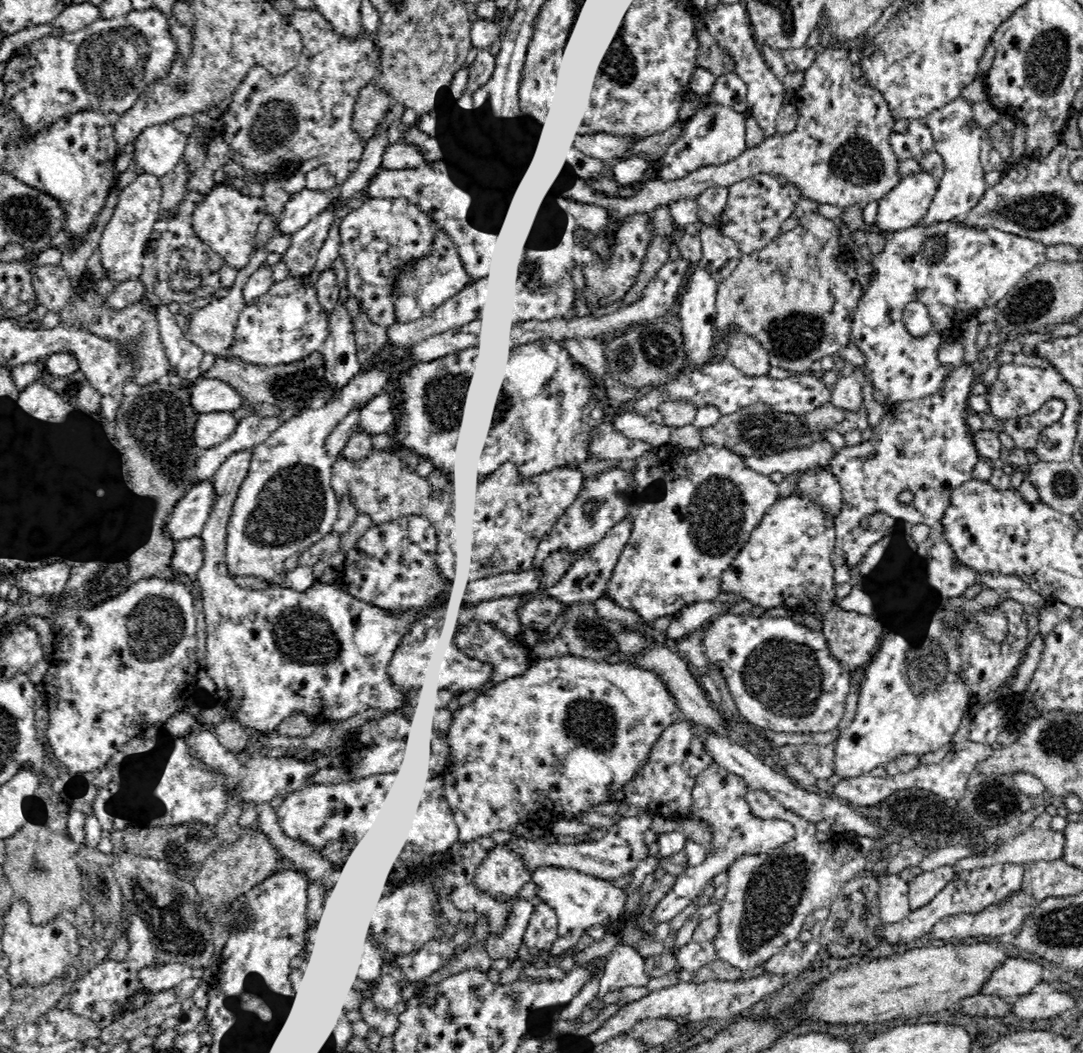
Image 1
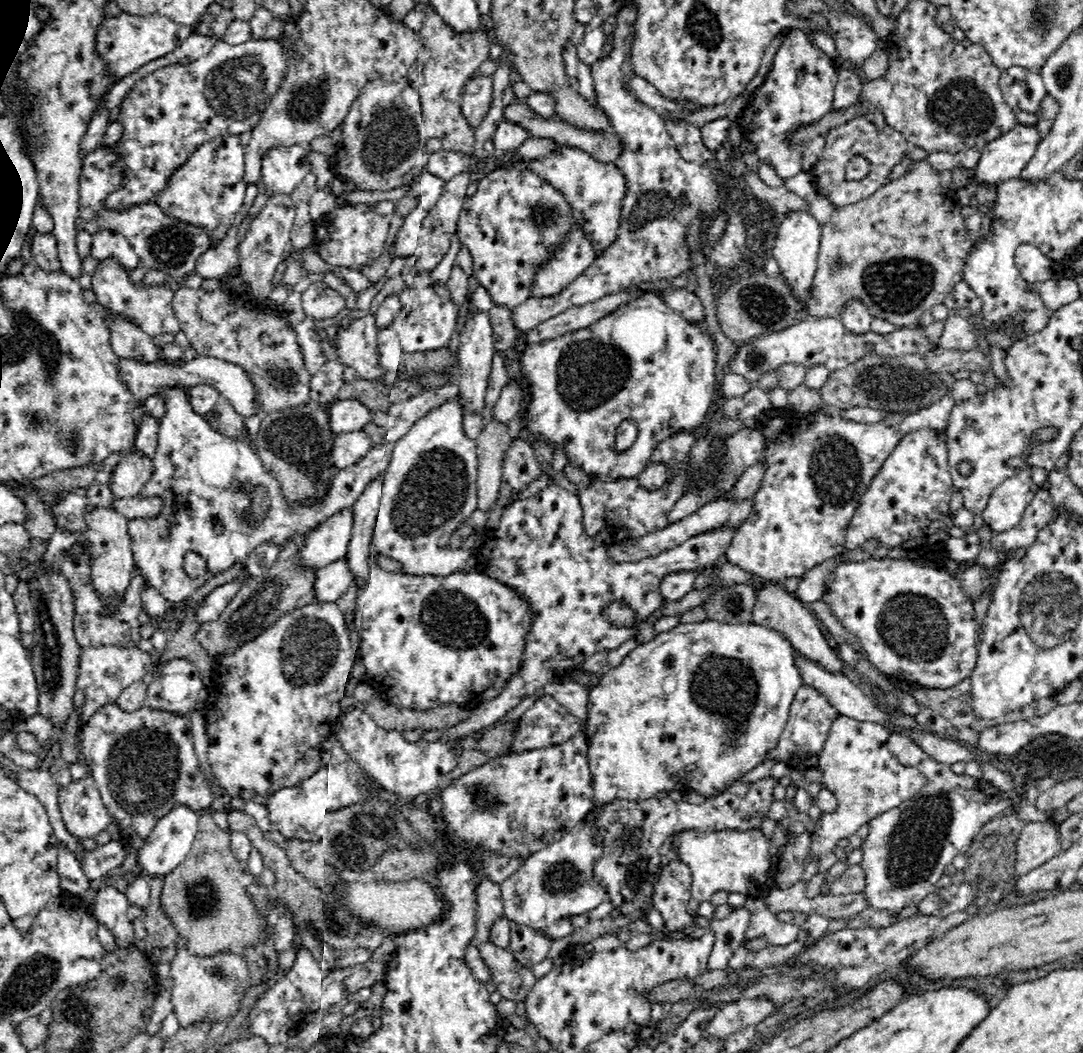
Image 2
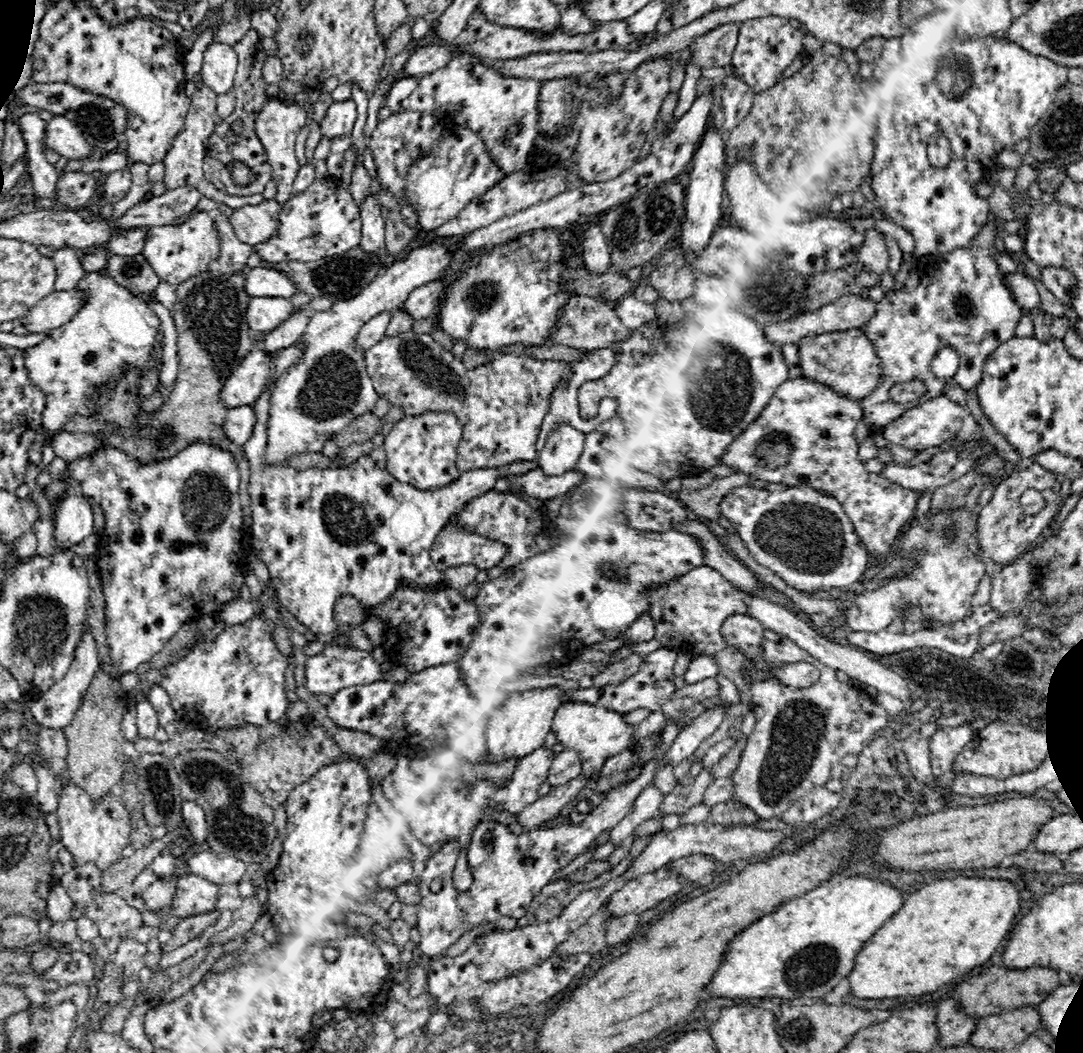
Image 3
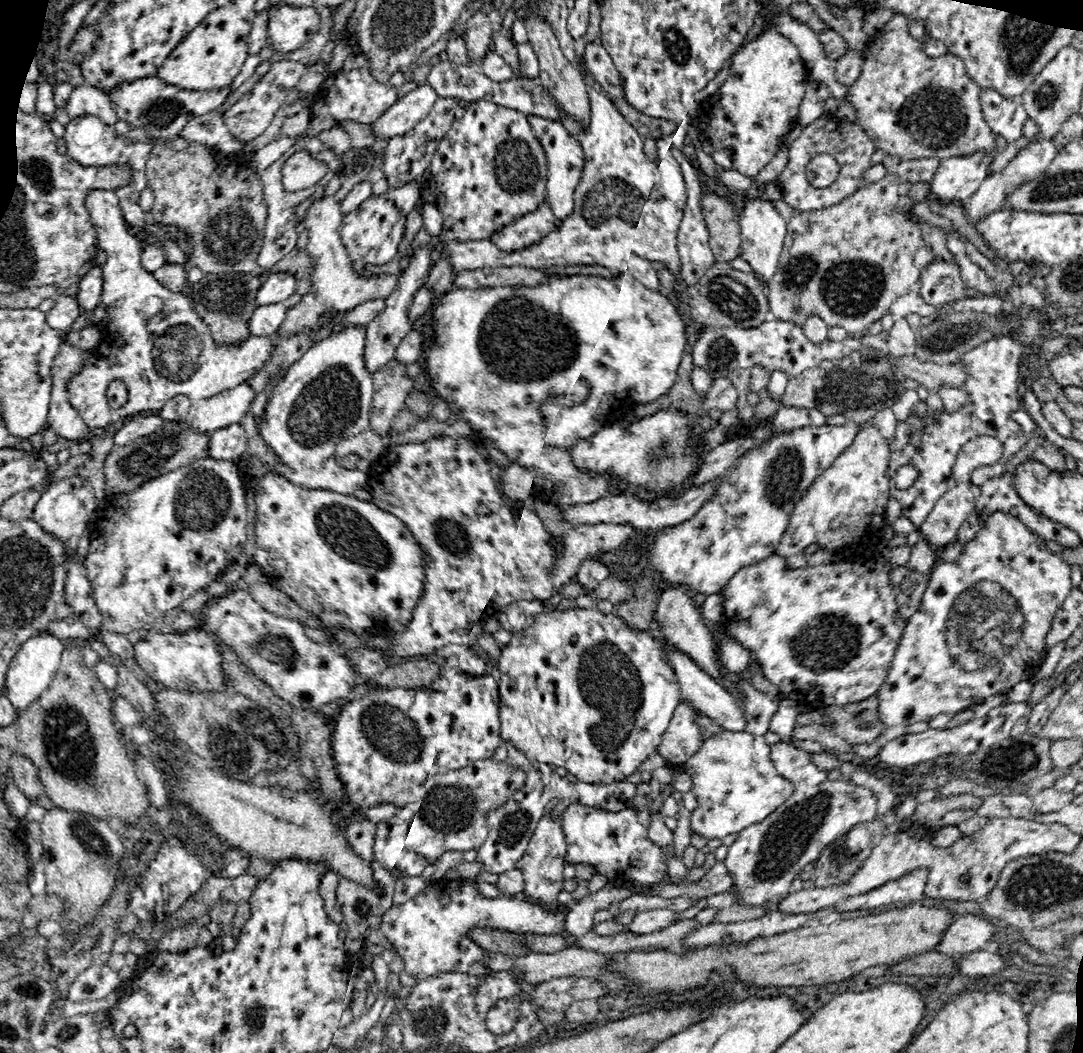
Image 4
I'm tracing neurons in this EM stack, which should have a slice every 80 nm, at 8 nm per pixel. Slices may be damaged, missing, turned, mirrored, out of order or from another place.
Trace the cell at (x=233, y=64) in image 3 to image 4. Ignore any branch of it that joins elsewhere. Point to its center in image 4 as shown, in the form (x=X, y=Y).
(x=291, y=27)

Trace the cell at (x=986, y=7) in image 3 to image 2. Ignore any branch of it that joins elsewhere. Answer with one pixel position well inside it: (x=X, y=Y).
(x=1069, y=74)

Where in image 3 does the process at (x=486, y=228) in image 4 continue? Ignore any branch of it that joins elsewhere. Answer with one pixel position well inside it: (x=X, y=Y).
(x=395, y=141)

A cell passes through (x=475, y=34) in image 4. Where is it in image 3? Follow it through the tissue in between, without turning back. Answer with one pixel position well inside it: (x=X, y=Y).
(x=389, y=11)

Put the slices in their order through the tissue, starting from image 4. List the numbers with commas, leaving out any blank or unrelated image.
4, 2, 1, 3

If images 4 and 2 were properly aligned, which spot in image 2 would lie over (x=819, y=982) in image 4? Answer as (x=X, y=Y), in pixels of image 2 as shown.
(x=987, y=977)

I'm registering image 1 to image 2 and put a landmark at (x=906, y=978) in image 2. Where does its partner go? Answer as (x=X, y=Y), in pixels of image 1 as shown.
(x=760, y=1029)

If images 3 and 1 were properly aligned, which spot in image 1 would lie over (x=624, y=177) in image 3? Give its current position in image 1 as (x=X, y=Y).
(x=619, y=311)

